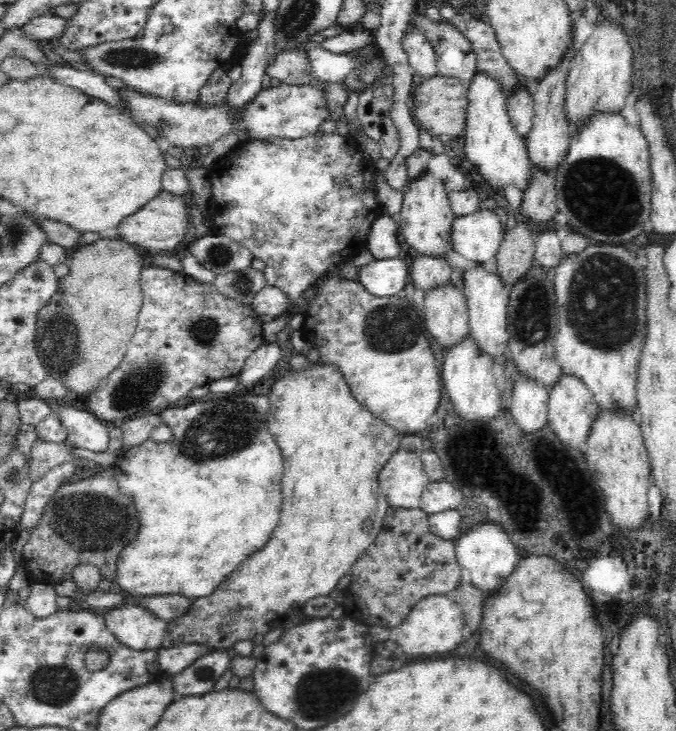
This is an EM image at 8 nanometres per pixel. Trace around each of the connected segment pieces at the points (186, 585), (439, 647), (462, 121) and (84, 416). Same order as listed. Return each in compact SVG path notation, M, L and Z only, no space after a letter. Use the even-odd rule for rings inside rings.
M244 394L244 396L234 396L234 398L224 398L224 395L210 396L204 402L193 400L183 407L170 406L160 414L163 424L171 431L171 436L167 441L156 442L148 438L142 444L126 449L115 460L110 467L114 472L110 472L110 474L119 482L120 492L134 498L136 508L138 508L137 515L140 516L140 532L138 532L136 540L127 544L118 556L115 589L119 589L127 596L136 596L137 598L152 598L152 596L168 594L182 594L186 598L210 596L210 592L214 592L214 588L218 588L218 584L222 584L224 578L232 570L236 570L242 560L246 560L252 552L260 550L268 542L272 530L278 526L278 512L280 512L280 504L282 504L280 478L284 472L280 448L268 428L269 424L266 420L268 414L269 397L264 394L262 396Z
M447 594L430 595L410 608L398 627L390 630L389 639L398 642L408 656L432 656L454 650L463 640L462 629L466 617L461 608Z
M440 74L426 79L412 95L414 101L414 114L420 124L433 137L447 134L456 138L462 136L466 129L467 116L467 88L460 79L442 77Z
M75 407L56 408L62 426L67 430L67 440L75 448L84 448L90 452L108 450L110 426L99 421L94 414L78 410Z

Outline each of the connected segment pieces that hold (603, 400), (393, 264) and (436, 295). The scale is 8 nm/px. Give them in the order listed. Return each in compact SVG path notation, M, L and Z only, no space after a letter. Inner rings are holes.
M589 244L582 252L562 254L552 272L555 278L553 283L555 284L555 299L559 318L559 329L554 339L555 359L560 363L562 372L573 375L574 377L580 377L582 382L587 386L587 390L594 395L594 400L601 410L623 408L623 410L637 413L636 380L638 356L640 356L640 350L642 350L642 342L646 338L646 278L644 278L643 267L638 264L635 254L626 248L612 244Z
M397 256L384 260L375 259L360 267L357 279L366 290L378 298L394 296L403 291L408 276L408 266Z
M442 284L435 288L430 288L424 292L423 297L424 308L421 313L422 320L426 332L430 336L436 338L437 344L444 350L452 348L454 344L458 344L462 338L469 334L469 316L466 297L463 295L462 290L457 289L454 285Z

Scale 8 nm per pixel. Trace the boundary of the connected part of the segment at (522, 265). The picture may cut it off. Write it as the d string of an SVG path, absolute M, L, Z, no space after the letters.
M523 217L518 218L516 225L509 230L504 228L502 244L496 258L497 275L502 282L512 287L512 284L526 274L526 270L533 264L534 237L530 232L531 223Z

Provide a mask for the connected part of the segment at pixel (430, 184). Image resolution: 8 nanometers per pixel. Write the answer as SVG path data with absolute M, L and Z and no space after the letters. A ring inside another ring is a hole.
M426 168L416 178L409 178L404 187L405 190L401 191L402 206L398 212L399 229L403 238L419 255L435 258L442 256L446 259L446 252L450 252L450 233L455 214L451 209L444 183Z

